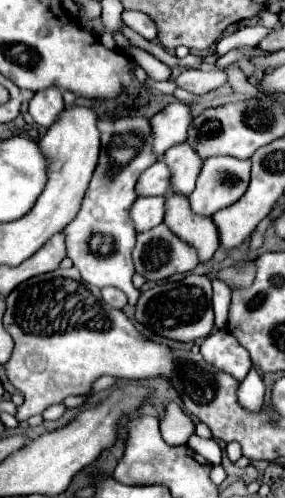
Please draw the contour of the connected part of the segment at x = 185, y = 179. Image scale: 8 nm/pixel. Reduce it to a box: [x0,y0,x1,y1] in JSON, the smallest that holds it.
[164,142,202,196]

